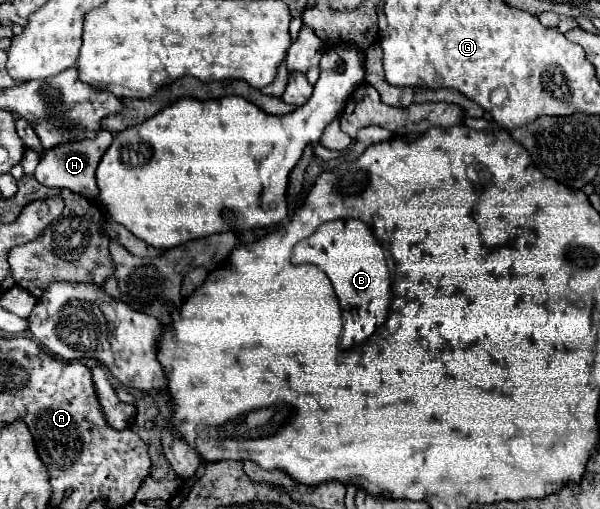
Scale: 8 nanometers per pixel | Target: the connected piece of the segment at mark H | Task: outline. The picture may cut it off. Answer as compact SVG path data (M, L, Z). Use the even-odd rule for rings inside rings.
M103 129L103 131L99 131L99 135L95 135L95 139L61 143L55 149L47 149L47 151L43 151L43 157L35 169L35 179L45 187L59 187L59 189L65 187L65 189L71 189L73 193L79 193L79 195L95 201L97 193L99 193L99 185L95 183L95 167L99 165L99 159L103 157L103 151L107 151L111 141L113 141L113 133Z

